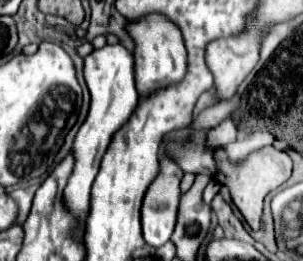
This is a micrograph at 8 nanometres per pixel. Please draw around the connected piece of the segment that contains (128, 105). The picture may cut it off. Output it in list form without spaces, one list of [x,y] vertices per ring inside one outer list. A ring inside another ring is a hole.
[[[107,44],[99,50],[93,50],[89,56],[85,56],[85,82],[91,92],[91,108],[87,120],[75,136],[75,172],[71,174],[71,180],[67,184],[67,204],[71,204],[71,208],[75,208],[79,216],[87,216],[89,190],[99,172],[101,158],[107,152],[113,134],[129,120],[129,116],[135,112],[135,106],[139,104],[139,94],[135,90],[133,52],[127,50],[123,44]]]

